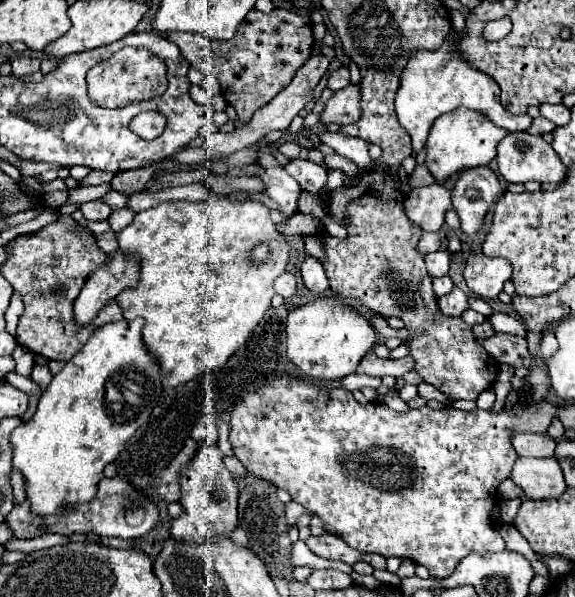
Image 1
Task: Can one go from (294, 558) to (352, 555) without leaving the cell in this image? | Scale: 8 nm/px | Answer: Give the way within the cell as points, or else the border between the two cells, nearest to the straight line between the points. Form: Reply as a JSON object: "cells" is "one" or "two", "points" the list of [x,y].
{"cells":"two","points":[[305,542],[315,555],[351,566]]}

